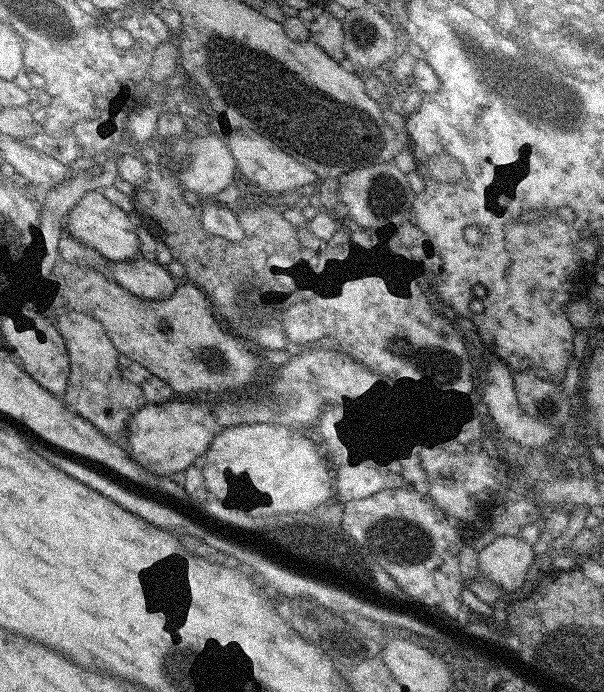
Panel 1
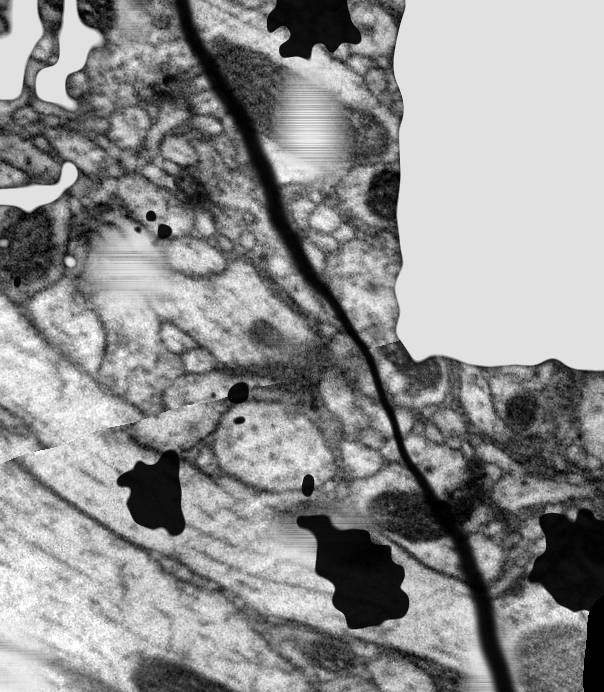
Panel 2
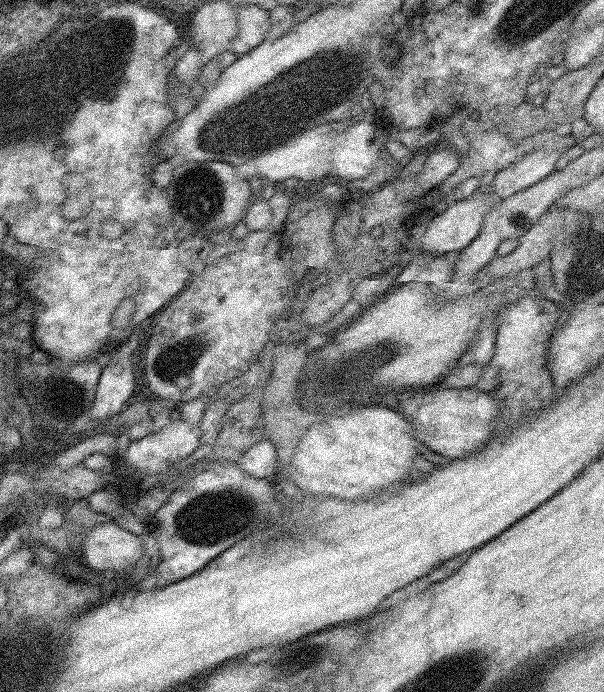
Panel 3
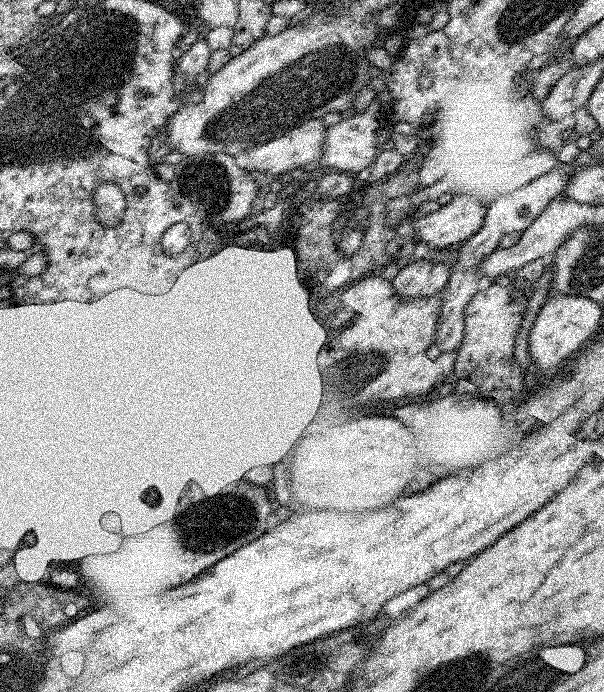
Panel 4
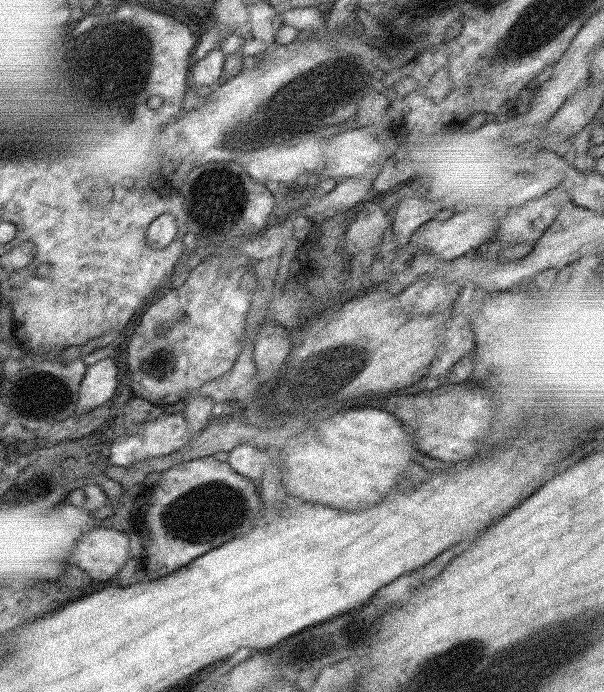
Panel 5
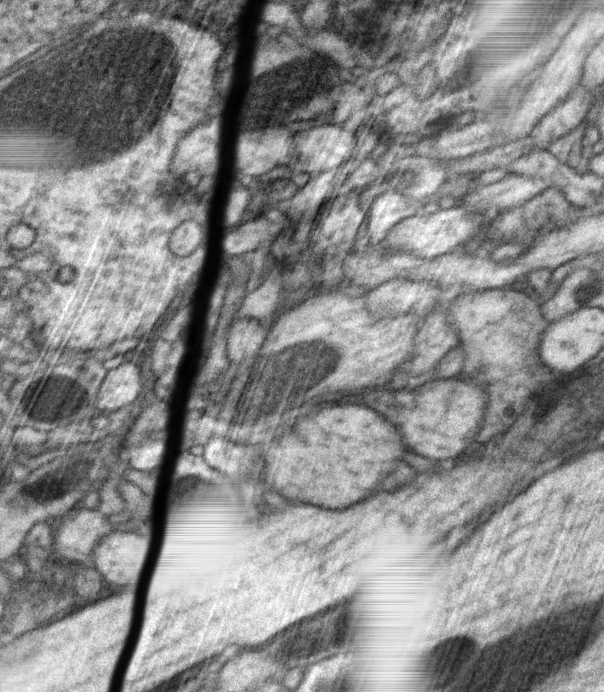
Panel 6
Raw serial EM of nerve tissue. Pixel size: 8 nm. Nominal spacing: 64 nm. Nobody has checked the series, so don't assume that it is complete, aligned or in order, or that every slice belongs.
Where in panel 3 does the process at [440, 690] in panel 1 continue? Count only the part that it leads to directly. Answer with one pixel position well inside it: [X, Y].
[228, 689]

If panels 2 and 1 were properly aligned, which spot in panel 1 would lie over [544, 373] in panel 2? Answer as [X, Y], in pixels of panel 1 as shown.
[574, 368]

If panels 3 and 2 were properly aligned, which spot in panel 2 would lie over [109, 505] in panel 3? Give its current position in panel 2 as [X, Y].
[476, 517]

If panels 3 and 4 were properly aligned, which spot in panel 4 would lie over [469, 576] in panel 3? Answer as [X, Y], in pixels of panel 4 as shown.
[465, 584]

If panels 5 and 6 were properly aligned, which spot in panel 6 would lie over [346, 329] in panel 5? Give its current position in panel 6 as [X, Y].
[319, 323]

